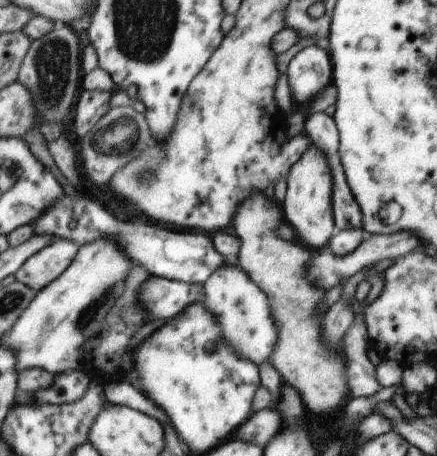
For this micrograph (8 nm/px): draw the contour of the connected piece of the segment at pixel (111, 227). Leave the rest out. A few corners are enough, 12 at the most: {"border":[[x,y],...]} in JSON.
{"border":[[64,194],[35,235],[116,241],[149,275],[202,284],[226,259],[202,233],[118,221]]}

